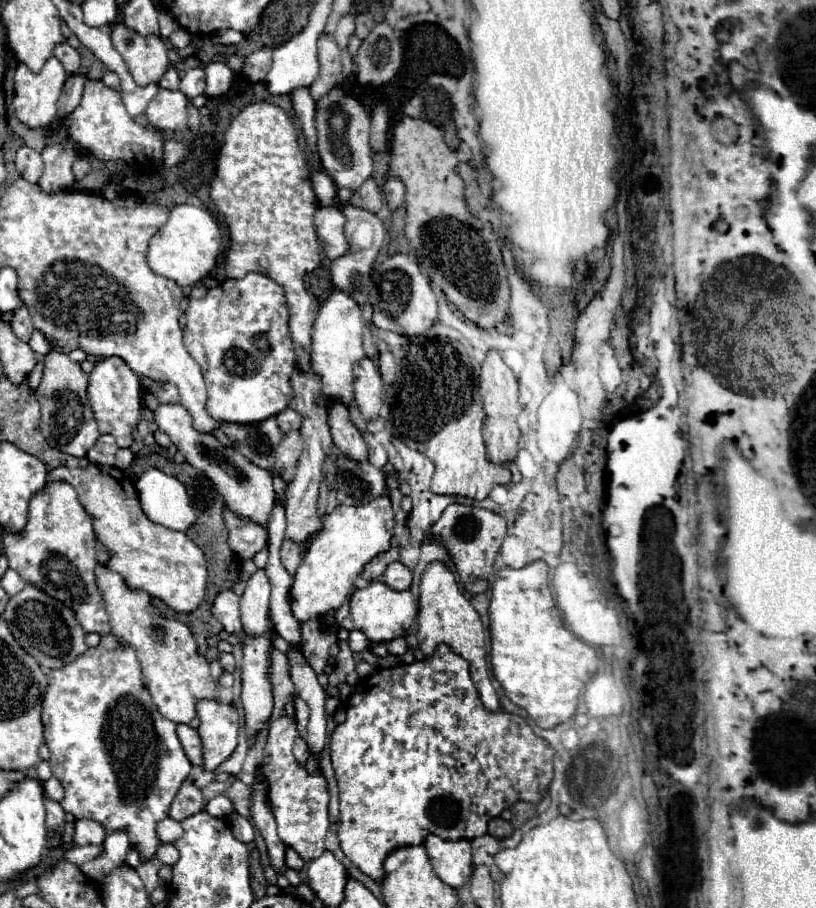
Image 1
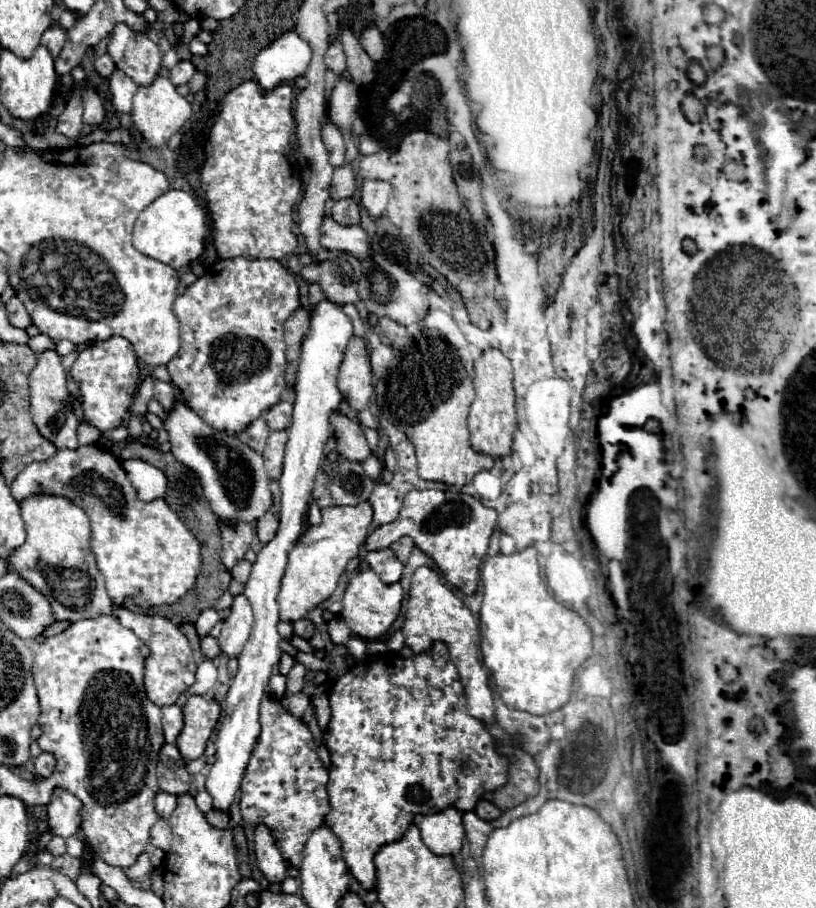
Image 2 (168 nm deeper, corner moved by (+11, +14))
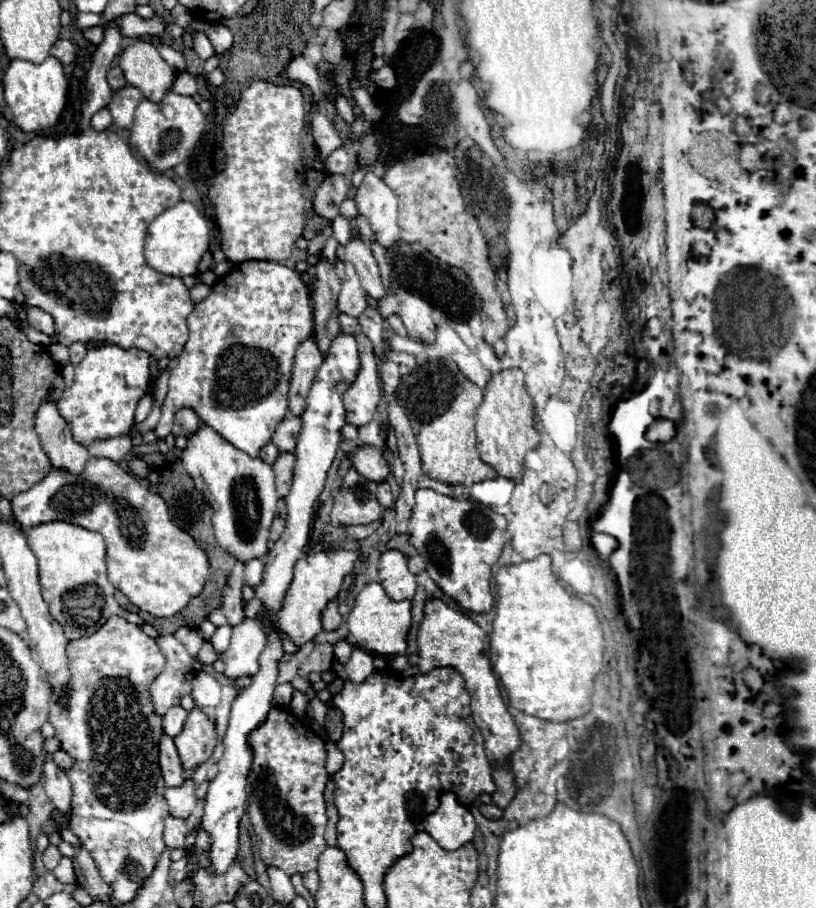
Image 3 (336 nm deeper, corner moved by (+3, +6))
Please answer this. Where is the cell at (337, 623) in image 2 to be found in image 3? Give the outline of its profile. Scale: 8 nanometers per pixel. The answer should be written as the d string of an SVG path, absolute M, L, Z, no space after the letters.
M339 640L339 642L335 644L335 660L345 666L347 660L349 660L349 656L351 656L351 644L345 642L345 640Z

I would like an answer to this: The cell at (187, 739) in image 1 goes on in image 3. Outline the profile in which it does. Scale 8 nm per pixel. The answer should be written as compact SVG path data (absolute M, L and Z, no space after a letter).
M173 706L169 708L169 712L163 716L163 732L169 736L177 736L185 724L187 718L187 710L181 706Z

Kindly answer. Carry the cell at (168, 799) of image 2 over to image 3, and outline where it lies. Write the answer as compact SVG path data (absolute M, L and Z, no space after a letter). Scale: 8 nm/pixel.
M185 778L185 782L181 786L167 788L165 790L165 800L167 800L169 808L171 808L171 816L187 818L193 812L195 802L197 802L193 778Z

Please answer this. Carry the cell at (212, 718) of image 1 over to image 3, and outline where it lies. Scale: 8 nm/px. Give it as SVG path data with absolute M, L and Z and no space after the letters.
M193 708L185 720L181 734L175 736L175 744L183 770L193 770L209 760L217 744L215 724L201 708Z

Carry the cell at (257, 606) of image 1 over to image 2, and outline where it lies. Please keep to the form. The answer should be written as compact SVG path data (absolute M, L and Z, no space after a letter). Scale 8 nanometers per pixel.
M239 594L233 598L231 614L223 622L223 632L219 636L221 650L227 656L239 656L241 654L243 644L249 638L251 624L253 624L253 612L251 612L249 600L245 598L245 594Z

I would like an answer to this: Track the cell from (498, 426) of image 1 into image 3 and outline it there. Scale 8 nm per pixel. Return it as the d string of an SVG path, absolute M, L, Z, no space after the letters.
M517 368L503 370L493 374L485 388L483 404L475 414L475 432L477 432L477 450L483 462L493 466L499 476L509 480L519 480L523 472L523 458L529 450L539 444L539 432L533 422L533 400L525 390L525 374Z

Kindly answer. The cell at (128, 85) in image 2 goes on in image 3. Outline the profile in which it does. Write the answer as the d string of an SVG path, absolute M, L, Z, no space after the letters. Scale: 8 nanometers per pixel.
M125 86L121 90L115 90L107 106L113 116L113 124L119 128L131 128L135 108L141 100L143 100L143 94L135 86Z

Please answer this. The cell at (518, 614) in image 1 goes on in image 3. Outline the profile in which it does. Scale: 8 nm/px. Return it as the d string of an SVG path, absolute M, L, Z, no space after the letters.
M541 554L529 562L515 566L501 566L495 574L497 588L497 614L489 642L489 656L493 670L509 694L509 704L523 714L537 716L551 722L567 722L581 718L591 710L593 680L603 666L605 638L601 620L595 608L579 596L567 592L551 570L551 558Z

